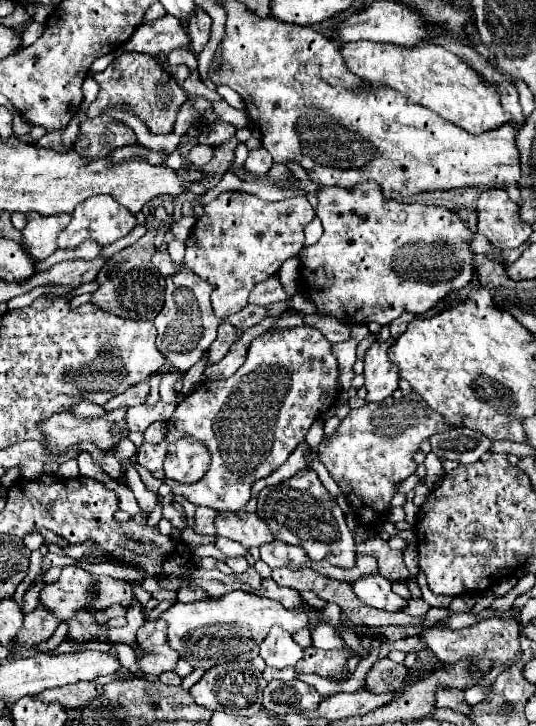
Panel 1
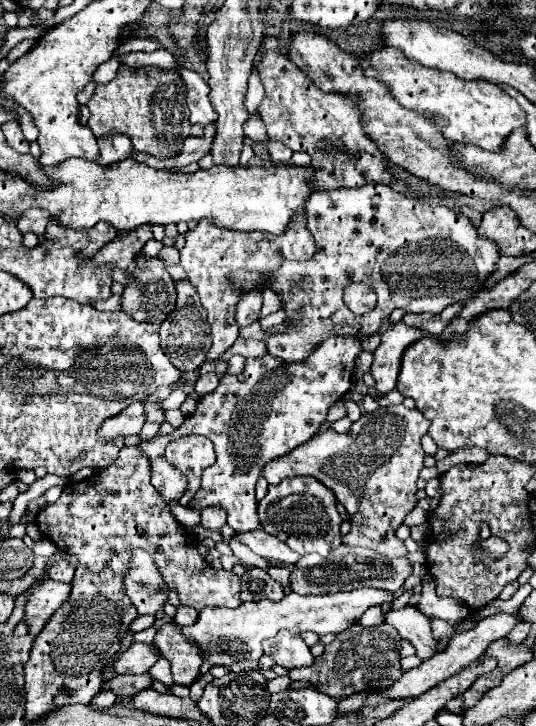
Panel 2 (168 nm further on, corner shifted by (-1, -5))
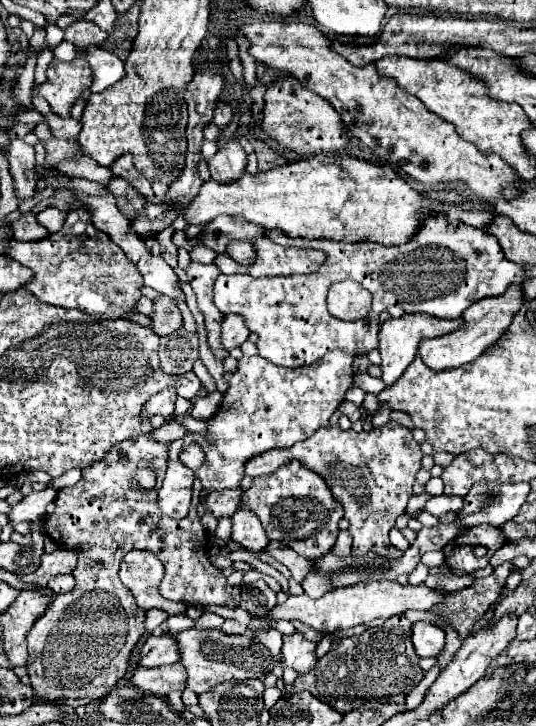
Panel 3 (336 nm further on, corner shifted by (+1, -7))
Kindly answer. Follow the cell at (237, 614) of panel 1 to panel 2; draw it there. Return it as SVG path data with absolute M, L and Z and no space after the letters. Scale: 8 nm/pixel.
M358 588L350 592L326 594L326 596L300 596L290 592L280 602L260 600L260 602L242 602L238 608L204 608L198 612L198 618L190 626L180 626L182 634L200 646L200 656L210 664L232 666L240 660L258 660L262 656L262 640L272 638L280 630L300 636L302 632L340 634L348 628L350 622L358 620L368 606L384 604L392 600L390 592L376 588Z

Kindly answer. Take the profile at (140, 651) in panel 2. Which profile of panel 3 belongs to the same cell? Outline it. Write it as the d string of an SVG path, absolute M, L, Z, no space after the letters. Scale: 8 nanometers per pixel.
M164 634L164 636L148 636L142 652L140 652L140 662L144 668L156 668L162 664L174 664L180 662L180 652L178 652L178 642L174 636Z

